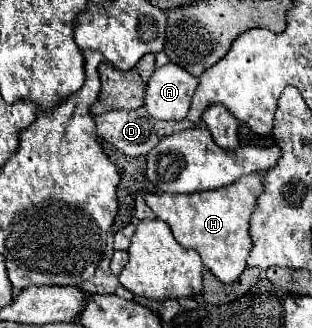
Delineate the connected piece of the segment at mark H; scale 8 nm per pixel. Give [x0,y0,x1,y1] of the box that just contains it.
[145,171,263,283]

